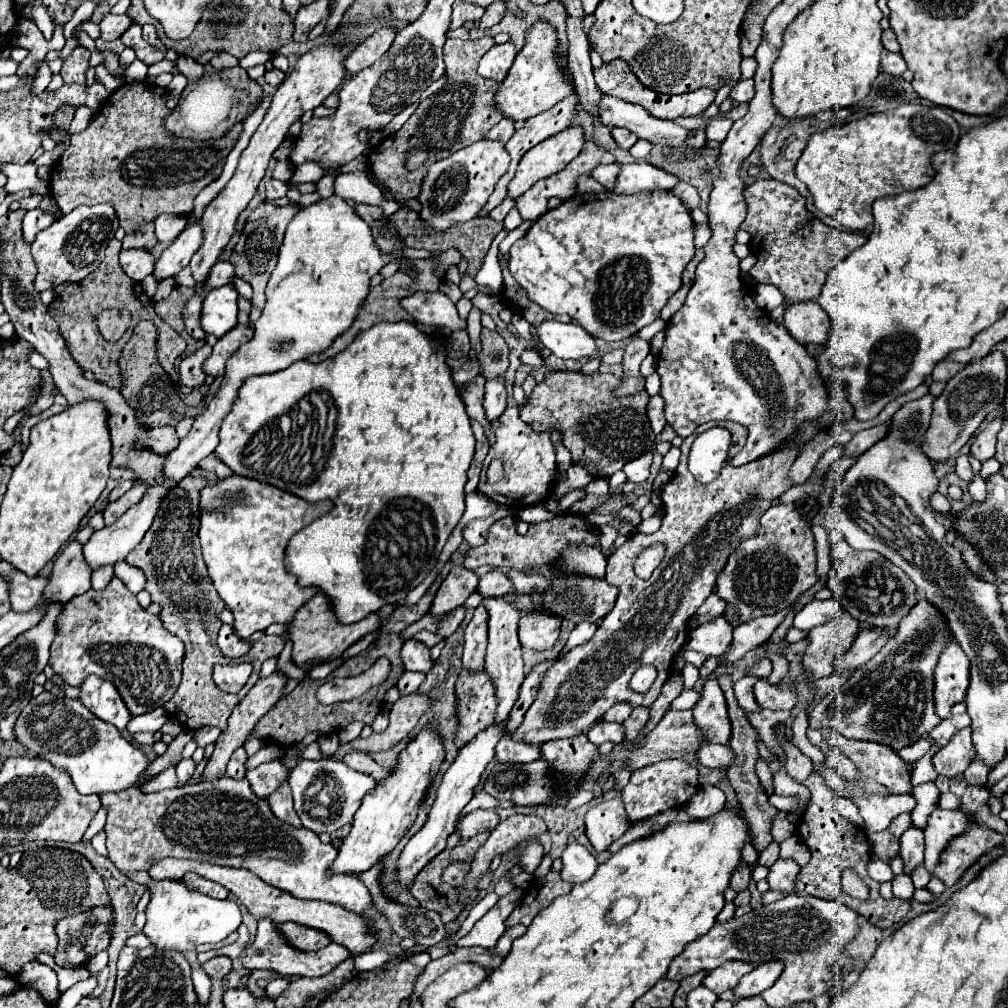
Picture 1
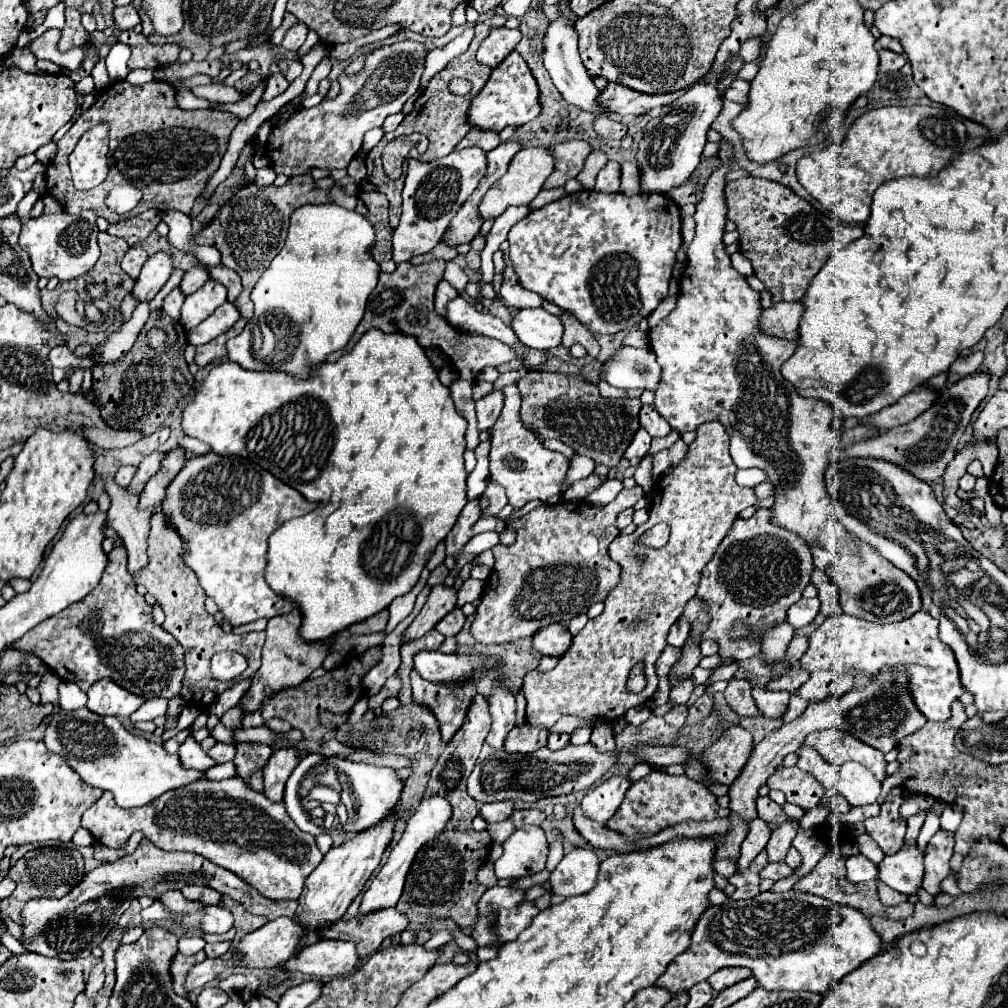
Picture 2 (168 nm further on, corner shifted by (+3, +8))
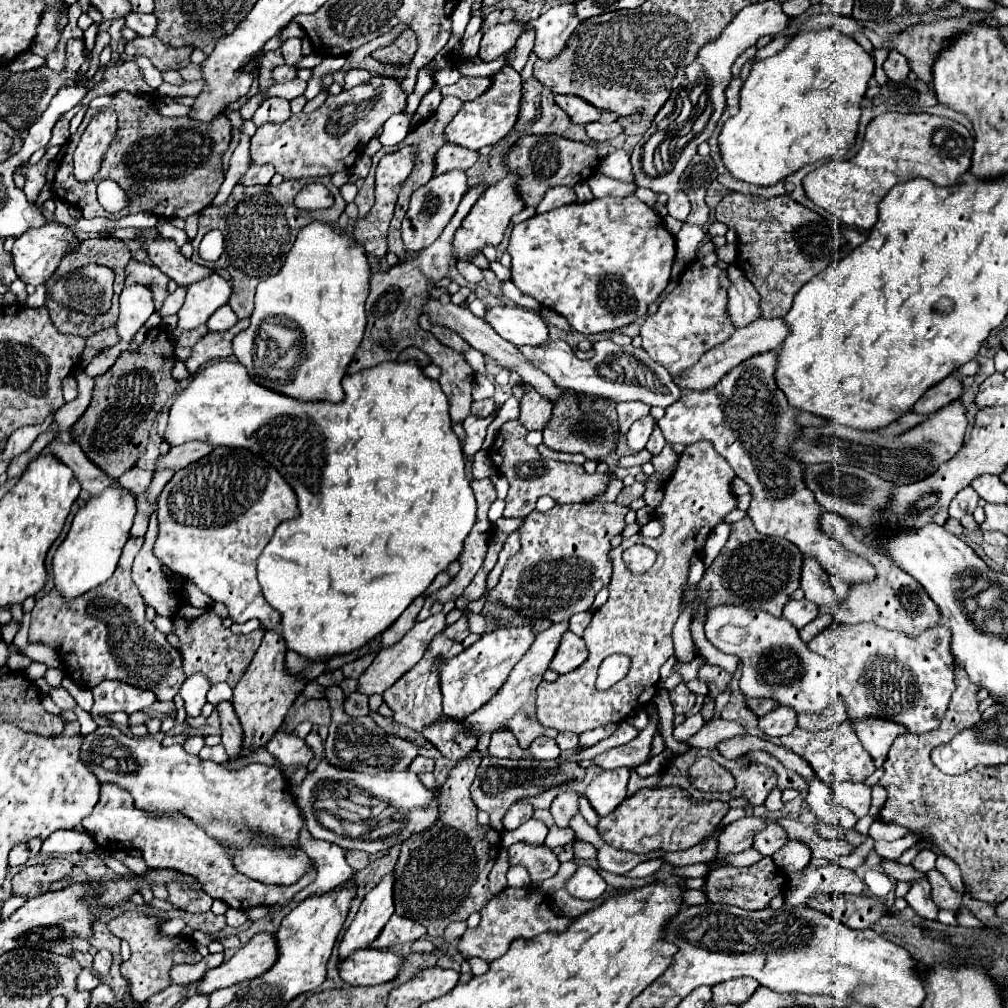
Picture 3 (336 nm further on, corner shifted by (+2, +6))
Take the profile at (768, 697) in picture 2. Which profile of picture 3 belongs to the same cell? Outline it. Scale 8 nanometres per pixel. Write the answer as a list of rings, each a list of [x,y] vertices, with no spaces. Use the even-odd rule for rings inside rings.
[[[777,707],[759,719],[759,729],[769,737],[785,737],[797,727],[797,713],[787,707]]]

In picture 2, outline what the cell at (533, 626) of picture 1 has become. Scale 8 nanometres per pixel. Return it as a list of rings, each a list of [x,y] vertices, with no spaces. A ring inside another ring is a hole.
[[[552,623],[546,627],[540,627],[534,635],[532,635],[532,647],[542,653],[542,655],[564,655],[566,649],[570,647],[570,633],[564,631],[562,625]]]

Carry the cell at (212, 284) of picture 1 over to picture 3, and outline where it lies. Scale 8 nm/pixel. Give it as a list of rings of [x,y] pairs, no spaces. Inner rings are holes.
[[[177,287],[175,293],[171,293],[165,301],[163,301],[163,307],[157,309],[157,315],[161,317],[167,317],[167,315],[173,315],[179,311],[179,307],[183,305],[183,293],[185,293],[185,287]]]

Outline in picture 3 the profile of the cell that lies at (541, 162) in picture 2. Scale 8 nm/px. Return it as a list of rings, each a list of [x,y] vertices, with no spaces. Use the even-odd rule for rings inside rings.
[[[507,175],[503,181],[499,181],[497,185],[489,187],[489,189],[477,199],[477,203],[471,207],[469,215],[463,219],[463,223],[461,223],[461,227],[457,229],[455,239],[453,239],[453,249],[455,249],[457,261],[471,261],[477,253],[483,251],[483,247],[487,247],[487,245],[497,247],[497,245],[503,241],[505,229],[507,229],[511,217],[525,207],[525,205],[519,201],[519,195],[517,195],[517,189],[515,189],[515,181],[517,181],[515,175]]]

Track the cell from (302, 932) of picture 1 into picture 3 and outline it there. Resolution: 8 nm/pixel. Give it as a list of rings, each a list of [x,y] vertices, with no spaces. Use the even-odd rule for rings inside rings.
[[[257,933],[231,959],[209,969],[195,985],[195,993],[211,995],[217,989],[231,987],[245,979],[263,975],[275,963],[275,939],[271,933]]]

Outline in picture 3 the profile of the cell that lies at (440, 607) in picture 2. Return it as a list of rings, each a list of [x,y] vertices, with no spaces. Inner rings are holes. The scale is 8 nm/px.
[[[435,613],[433,617],[415,623],[415,627],[413,627],[399,643],[395,643],[393,647],[387,647],[387,649],[383,649],[381,653],[377,653],[375,661],[363,671],[363,675],[361,675],[359,681],[357,681],[357,693],[363,693],[363,695],[371,697],[371,695],[375,695],[375,693],[381,695],[383,691],[387,691],[393,683],[397,683],[397,681],[423,657],[427,645],[429,645],[429,643],[433,641],[433,637],[435,637],[437,633],[441,633],[443,629],[445,629],[445,613]]]

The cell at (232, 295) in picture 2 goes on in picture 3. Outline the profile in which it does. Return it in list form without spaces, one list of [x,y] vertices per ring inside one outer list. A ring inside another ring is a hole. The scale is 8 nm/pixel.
[[[157,235],[155,239],[145,239],[143,241],[143,251],[149,255],[153,265],[161,269],[169,279],[173,279],[179,287],[191,285],[195,279],[203,279],[211,275],[213,271],[207,267],[201,267],[193,263],[191,259],[185,259],[175,245],[173,239],[165,239]]]

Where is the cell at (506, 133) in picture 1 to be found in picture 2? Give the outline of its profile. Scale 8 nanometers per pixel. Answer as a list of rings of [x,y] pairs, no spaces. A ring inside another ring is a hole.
[[[472,129],[464,139],[462,143],[458,143],[456,149],[462,149],[462,147],[470,147],[470,145],[478,145],[482,147],[484,151],[490,151],[494,149],[496,145],[500,143],[500,133],[496,131],[490,131],[490,129]]]

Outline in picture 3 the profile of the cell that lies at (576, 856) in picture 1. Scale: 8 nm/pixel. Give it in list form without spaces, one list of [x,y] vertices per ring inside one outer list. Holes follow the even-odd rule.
[[[579,865],[577,873],[567,881],[565,887],[573,897],[593,901],[593,899],[597,899],[597,897],[601,897],[605,893],[607,883],[589,865]]]

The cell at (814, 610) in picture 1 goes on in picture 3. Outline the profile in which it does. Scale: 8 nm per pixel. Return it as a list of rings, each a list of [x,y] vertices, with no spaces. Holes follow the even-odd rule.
[[[801,599],[801,601],[789,601],[783,609],[783,617],[787,621],[793,623],[795,629],[801,629],[805,627],[807,623],[811,623],[815,617],[819,615],[819,607],[807,599]]]

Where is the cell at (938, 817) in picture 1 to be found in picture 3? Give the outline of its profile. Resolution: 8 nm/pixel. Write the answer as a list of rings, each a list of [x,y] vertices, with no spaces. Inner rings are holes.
[[[929,871],[927,879],[931,883],[931,897],[933,901],[941,907],[941,909],[949,909],[949,911],[959,911],[963,905],[963,893],[961,891],[953,891],[953,887],[947,883],[947,879],[937,871]]]

